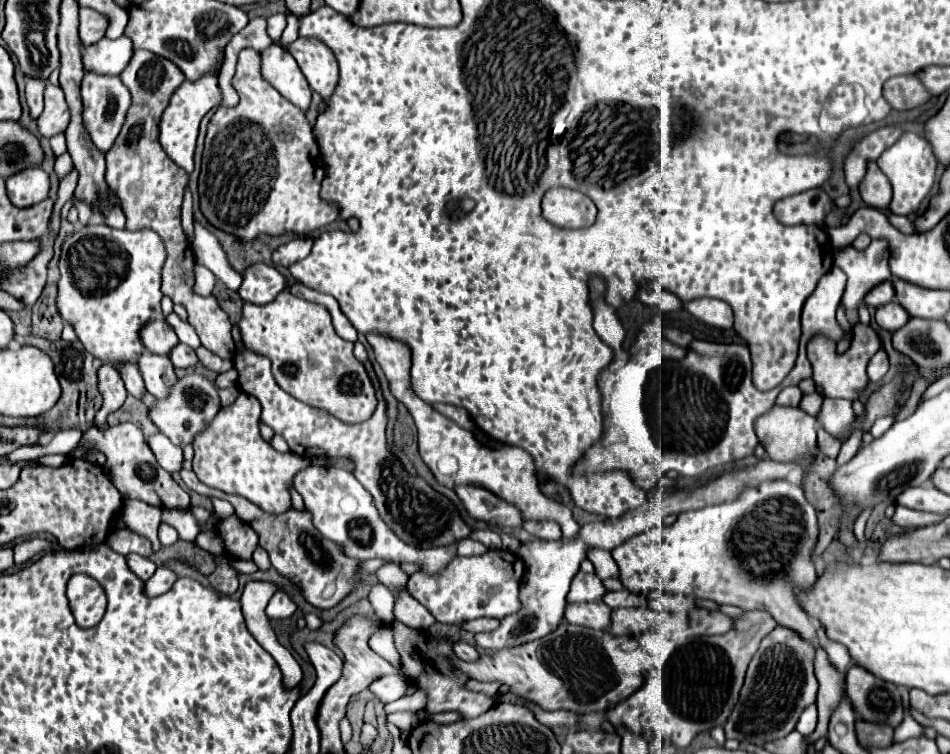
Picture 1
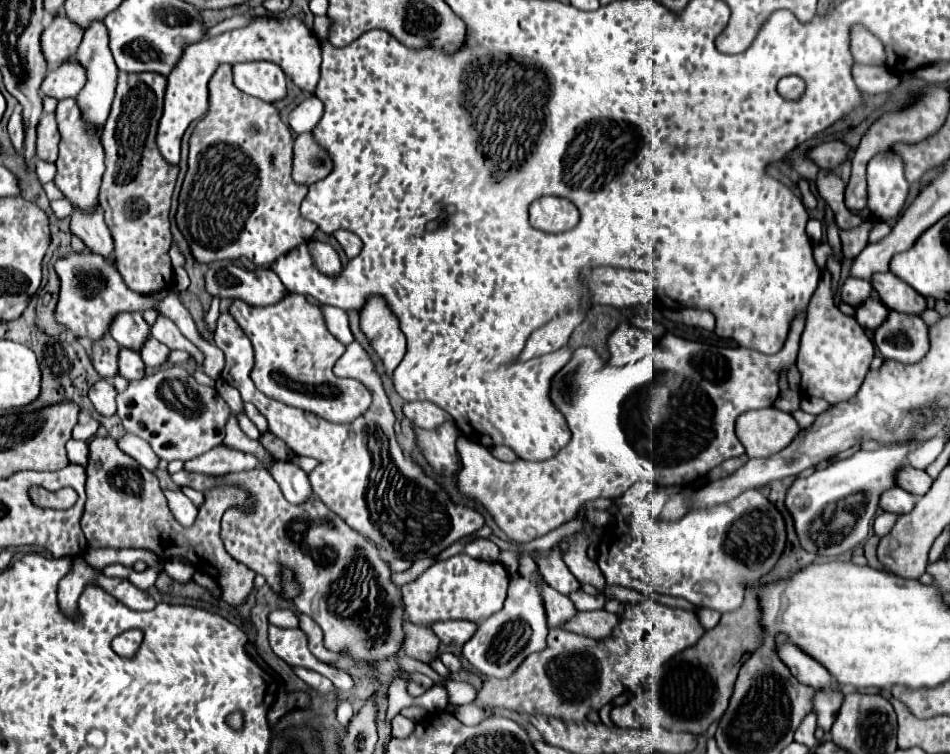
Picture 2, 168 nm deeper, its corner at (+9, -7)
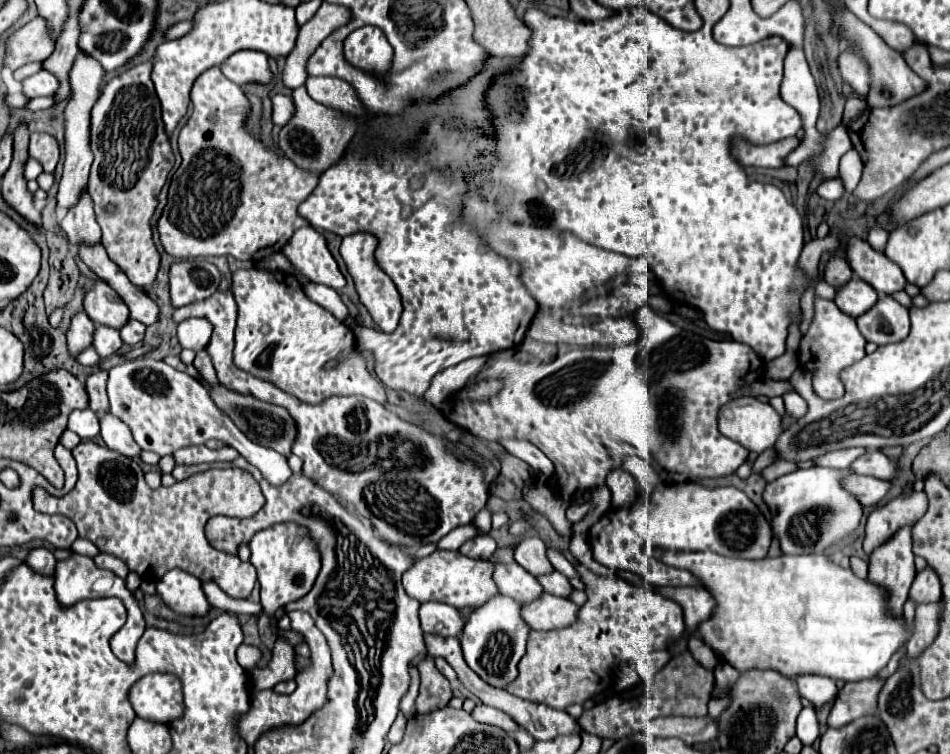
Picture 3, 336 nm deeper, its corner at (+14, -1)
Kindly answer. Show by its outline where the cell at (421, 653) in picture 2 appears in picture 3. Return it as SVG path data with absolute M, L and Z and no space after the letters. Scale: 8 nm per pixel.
M426 655L426 659L418 663L418 673L420 693L416 697L416 713L430 713L446 707L448 699L452 697L452 687L450 681L436 669L432 655Z

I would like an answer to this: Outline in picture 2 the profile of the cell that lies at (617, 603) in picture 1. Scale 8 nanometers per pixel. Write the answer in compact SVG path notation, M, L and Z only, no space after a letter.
M581 589L579 591L575 591L575 593L571 593L569 595L569 599L573 601L573 605L575 605L575 609L579 609L579 611L593 611L593 609L603 609L603 605L605 605L605 597L603 595L587 595L587 593L583 593Z

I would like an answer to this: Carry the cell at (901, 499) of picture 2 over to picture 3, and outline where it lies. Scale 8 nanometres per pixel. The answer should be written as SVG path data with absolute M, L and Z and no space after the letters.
M850 475L844 483L844 487L860 499L860 503L866 505L878 505L886 493L890 491L890 481L874 479L874 477L862 477L862 475Z

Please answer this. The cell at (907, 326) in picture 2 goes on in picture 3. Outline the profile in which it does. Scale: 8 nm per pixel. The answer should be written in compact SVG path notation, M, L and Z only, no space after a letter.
M882 297L870 311L860 315L856 323L866 341L876 345L898 343L910 333L908 309L892 297Z

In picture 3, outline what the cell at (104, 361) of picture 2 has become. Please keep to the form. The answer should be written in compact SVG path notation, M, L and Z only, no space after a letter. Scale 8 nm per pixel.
M82 311L78 313L76 317L72 317L72 325L66 333L68 337L68 347L70 347L70 353L76 357L80 355L82 351L86 351L88 347L92 347L92 337L94 337L94 323L90 321L90 317Z

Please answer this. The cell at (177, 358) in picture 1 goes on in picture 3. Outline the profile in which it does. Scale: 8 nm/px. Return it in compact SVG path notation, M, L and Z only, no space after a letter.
M130 319L122 329L120 329L120 337L126 345L136 345L136 343L142 343L144 341L144 333L146 333L146 325L144 323L138 323L134 319Z

